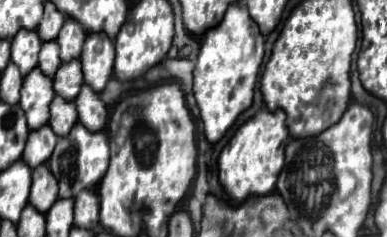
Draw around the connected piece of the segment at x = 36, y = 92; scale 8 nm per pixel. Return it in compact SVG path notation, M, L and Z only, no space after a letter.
M33 69L23 79L21 89L21 109L25 111L29 129L39 129L39 125L47 125L49 121L49 105L55 97L53 81L41 73L41 69Z

